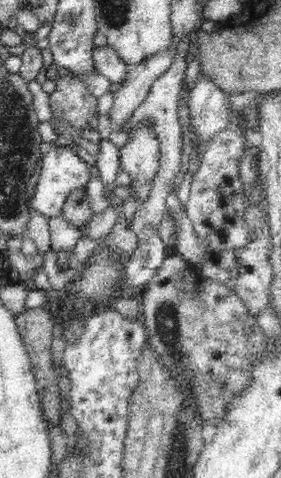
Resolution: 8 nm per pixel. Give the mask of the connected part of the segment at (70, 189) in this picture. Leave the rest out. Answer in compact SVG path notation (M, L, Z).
M52 146L50 151L41 158L39 180L32 199L32 208L42 212L43 218L48 220L52 217L62 216L66 200L74 192L84 191L87 188L91 176L91 167L80 156L70 151L68 147Z

